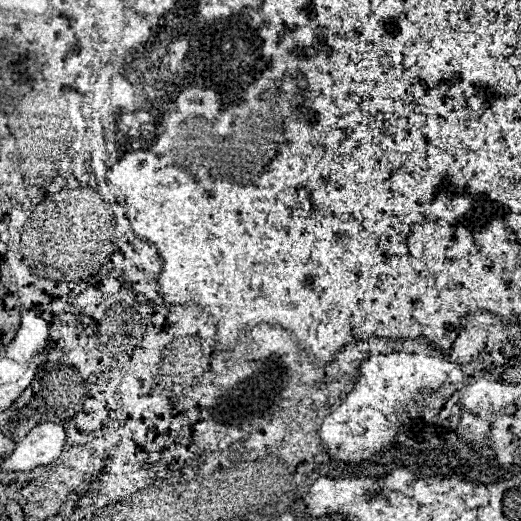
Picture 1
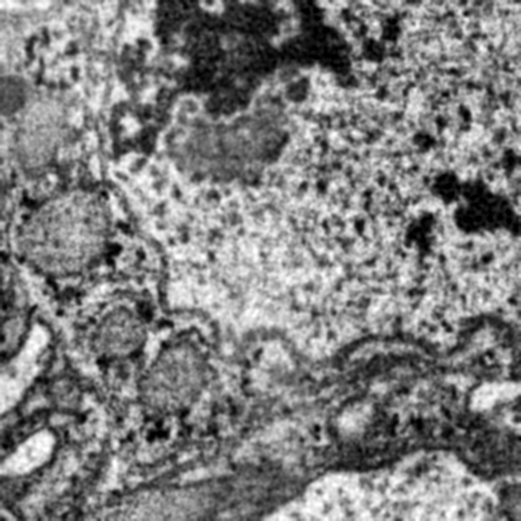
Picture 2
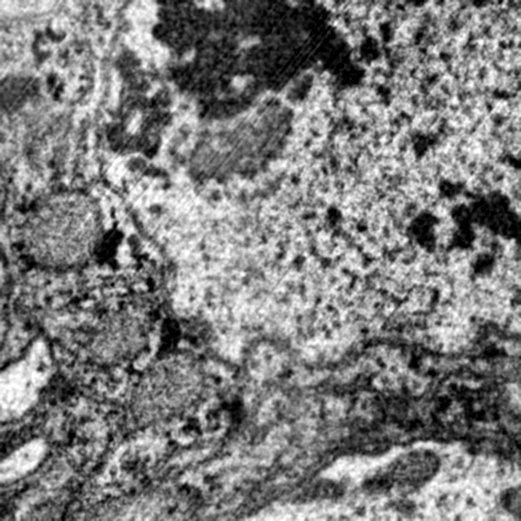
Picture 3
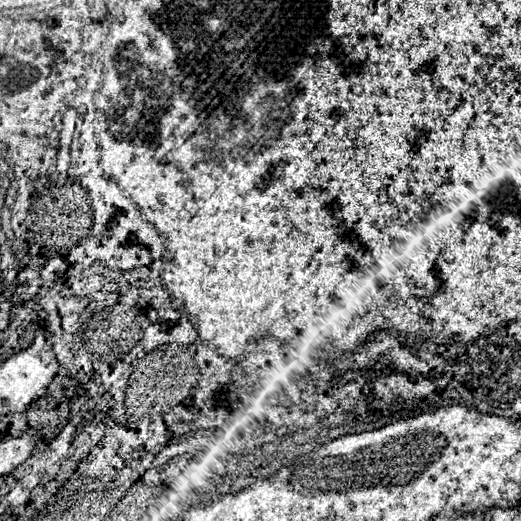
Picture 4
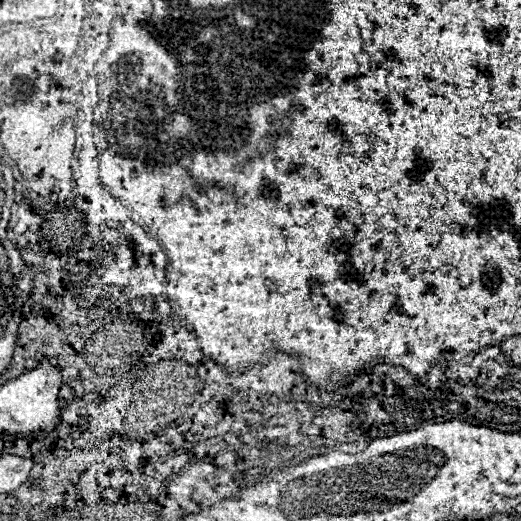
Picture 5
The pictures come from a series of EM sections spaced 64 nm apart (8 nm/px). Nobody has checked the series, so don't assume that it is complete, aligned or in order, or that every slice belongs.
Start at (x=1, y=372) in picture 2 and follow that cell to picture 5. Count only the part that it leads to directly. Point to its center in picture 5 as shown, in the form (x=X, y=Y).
(x=31, y=404)

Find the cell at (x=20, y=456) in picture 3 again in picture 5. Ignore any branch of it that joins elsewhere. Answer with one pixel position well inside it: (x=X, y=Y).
(x=10, y=472)

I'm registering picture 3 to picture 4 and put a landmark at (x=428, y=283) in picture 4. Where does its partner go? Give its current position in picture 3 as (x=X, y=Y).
(x=422, y=301)

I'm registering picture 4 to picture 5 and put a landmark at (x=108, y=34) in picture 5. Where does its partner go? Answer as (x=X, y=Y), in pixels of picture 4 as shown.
(x=108, y=22)

